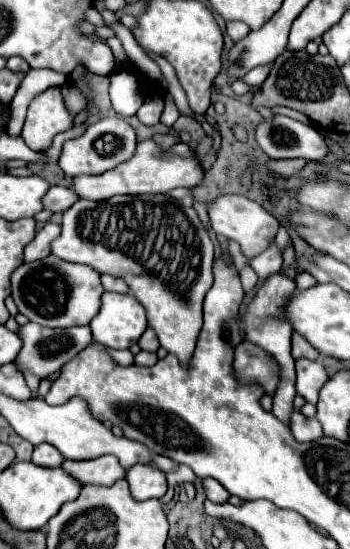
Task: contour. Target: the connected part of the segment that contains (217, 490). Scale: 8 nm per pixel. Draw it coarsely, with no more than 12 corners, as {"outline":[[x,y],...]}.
{"outline":[[206,477],[204,491],[214,503],[228,501],[230,493],[212,477]]}

